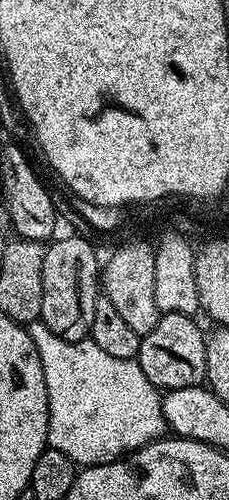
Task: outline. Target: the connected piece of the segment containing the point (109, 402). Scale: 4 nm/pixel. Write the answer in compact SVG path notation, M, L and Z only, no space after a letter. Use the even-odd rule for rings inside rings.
M39 320L27 326L31 340L35 344L35 352L39 352L39 360L43 364L43 380L47 384L47 400L49 401L49 441L48 449L63 452L76 462L78 467L98 466L104 462L115 462L126 454L143 448L148 442L156 442L166 433L161 407L162 391L143 376L143 368L132 358L116 358L103 352L92 337L78 342L63 340L55 332L51 332Z

